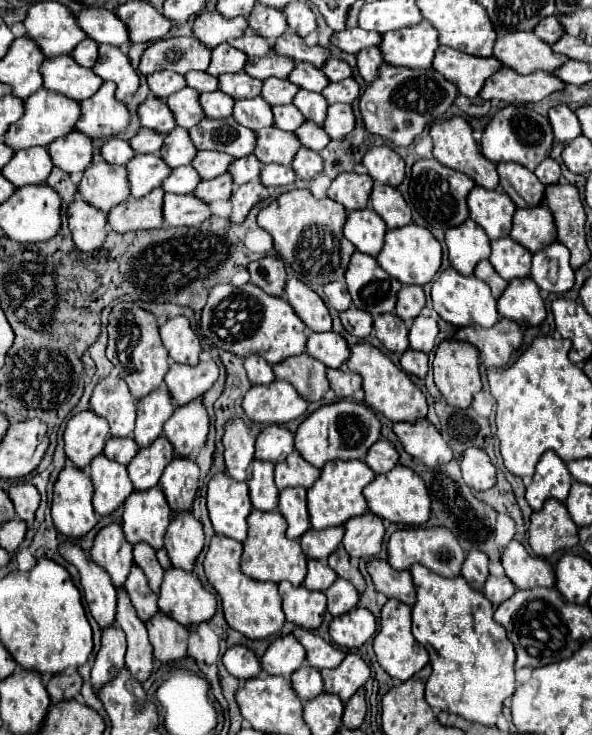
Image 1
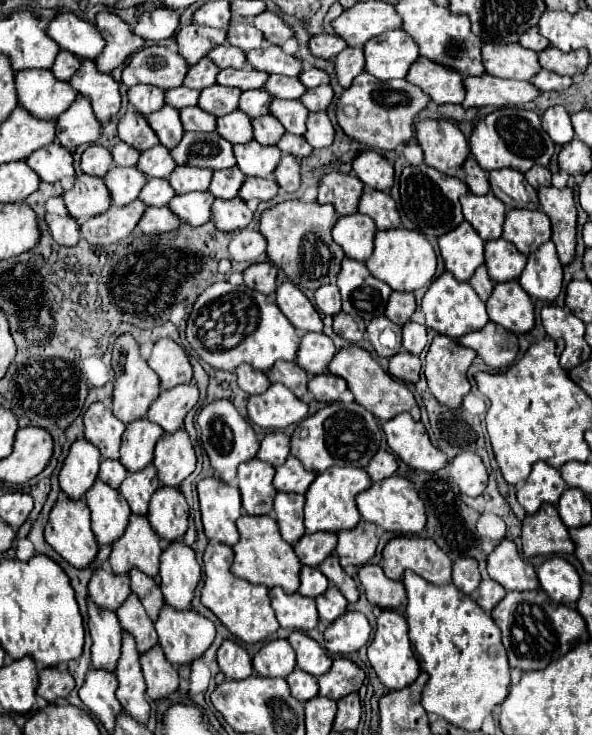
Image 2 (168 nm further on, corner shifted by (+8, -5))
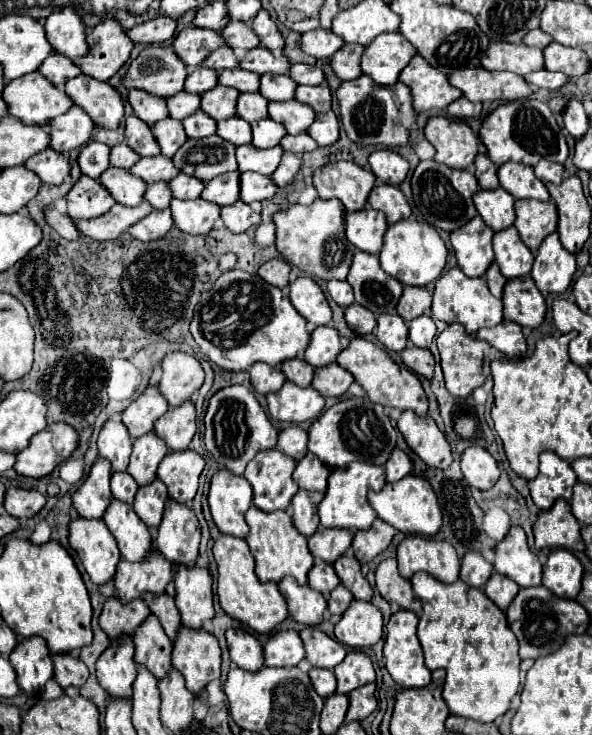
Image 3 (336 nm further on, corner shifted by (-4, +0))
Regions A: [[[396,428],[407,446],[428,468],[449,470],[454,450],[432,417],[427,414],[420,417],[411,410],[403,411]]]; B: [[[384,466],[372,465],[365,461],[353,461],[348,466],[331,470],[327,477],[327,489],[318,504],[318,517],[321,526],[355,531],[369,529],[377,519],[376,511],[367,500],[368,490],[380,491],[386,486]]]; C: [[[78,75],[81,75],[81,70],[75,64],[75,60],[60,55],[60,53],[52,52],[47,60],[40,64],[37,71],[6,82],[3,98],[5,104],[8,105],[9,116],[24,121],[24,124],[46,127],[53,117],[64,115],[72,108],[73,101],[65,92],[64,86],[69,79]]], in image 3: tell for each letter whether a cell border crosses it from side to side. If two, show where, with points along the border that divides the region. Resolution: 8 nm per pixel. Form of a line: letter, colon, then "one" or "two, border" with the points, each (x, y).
A: one
B: one
C: two, border (37, 70), (57, 86), (63, 87)

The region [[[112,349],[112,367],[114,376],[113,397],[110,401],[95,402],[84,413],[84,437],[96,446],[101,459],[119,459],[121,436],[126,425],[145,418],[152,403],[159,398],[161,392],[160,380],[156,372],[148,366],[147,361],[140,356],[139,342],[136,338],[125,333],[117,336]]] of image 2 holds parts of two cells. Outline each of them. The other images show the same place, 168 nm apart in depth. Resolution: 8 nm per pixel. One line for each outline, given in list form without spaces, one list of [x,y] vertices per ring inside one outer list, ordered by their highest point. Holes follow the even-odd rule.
[[[125,333],[117,336],[114,348],[112,349],[112,367],[114,376],[113,397],[111,403],[112,415],[119,418],[124,425],[131,425],[131,422],[145,418],[152,403],[159,398],[161,392],[160,380],[156,372],[148,366],[147,361],[140,356],[139,342],[136,338]]]
[[[109,401],[95,402],[84,413],[84,437],[96,446],[101,459],[119,459],[121,436],[126,425],[112,415]]]

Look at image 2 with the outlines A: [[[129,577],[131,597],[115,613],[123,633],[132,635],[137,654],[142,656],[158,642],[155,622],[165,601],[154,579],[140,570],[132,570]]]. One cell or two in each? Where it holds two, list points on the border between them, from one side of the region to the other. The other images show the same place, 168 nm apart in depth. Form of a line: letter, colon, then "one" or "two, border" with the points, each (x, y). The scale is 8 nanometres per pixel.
A: two, border (131, 593), (137, 597), (145, 613), (154, 622)

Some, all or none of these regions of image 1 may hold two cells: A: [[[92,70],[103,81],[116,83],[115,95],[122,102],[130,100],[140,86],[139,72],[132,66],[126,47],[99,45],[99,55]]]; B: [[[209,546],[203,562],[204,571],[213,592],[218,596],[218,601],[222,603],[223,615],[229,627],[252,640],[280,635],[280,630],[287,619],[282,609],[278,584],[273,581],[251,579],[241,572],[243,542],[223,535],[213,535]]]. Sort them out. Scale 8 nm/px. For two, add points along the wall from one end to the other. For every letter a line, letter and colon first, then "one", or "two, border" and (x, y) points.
A: one
B: one

